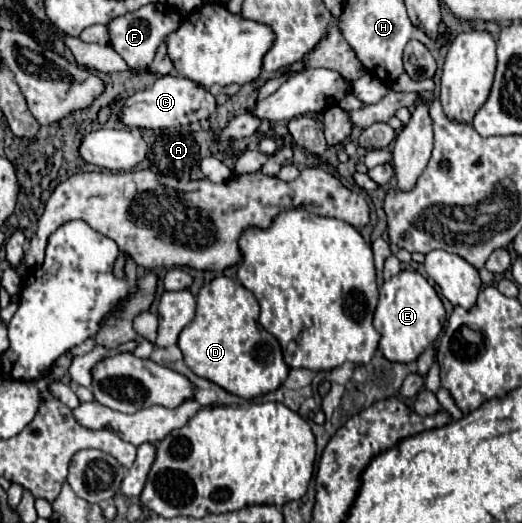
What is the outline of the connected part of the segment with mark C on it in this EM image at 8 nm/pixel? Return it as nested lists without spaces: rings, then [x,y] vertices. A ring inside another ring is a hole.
[[[167,73],[157,77],[151,87],[127,97],[119,117],[125,125],[131,125],[131,127],[165,129],[165,127],[177,127],[177,125],[189,125],[189,123],[201,121],[209,117],[215,111],[215,107],[217,107],[217,101],[209,89],[205,89],[203,85],[197,85],[195,81],[179,73]]]

